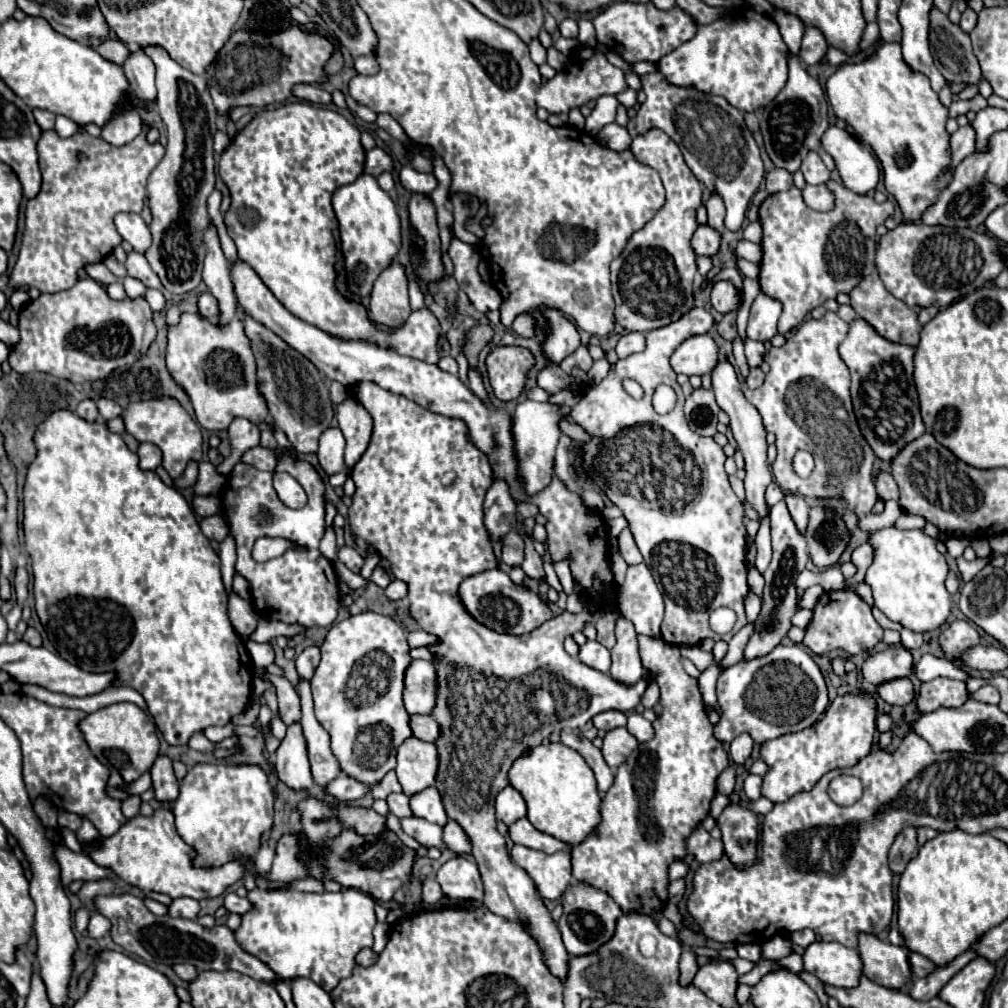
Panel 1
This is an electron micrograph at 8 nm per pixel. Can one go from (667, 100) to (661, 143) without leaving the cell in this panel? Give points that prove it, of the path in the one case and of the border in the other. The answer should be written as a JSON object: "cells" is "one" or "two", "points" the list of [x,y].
{"cells":"two","points":[[633,138],[645,134],[645,132],[653,128],[663,130],[665,134],[668,134],[679,145],[687,166],[697,178]]}

